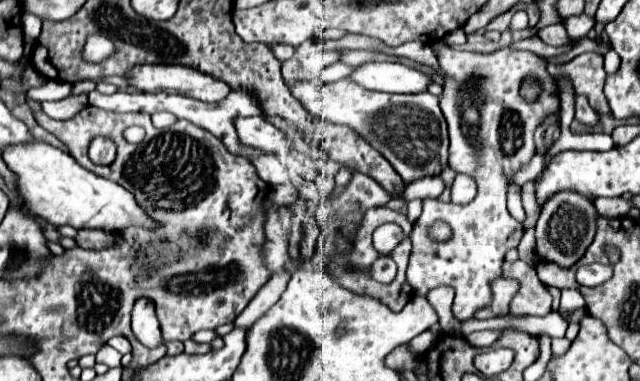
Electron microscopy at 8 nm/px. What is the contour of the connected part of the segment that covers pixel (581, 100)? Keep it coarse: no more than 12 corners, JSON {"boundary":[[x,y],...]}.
{"boundary":[[574,94],[576,120],[592,126],[598,122],[588,98]]}

